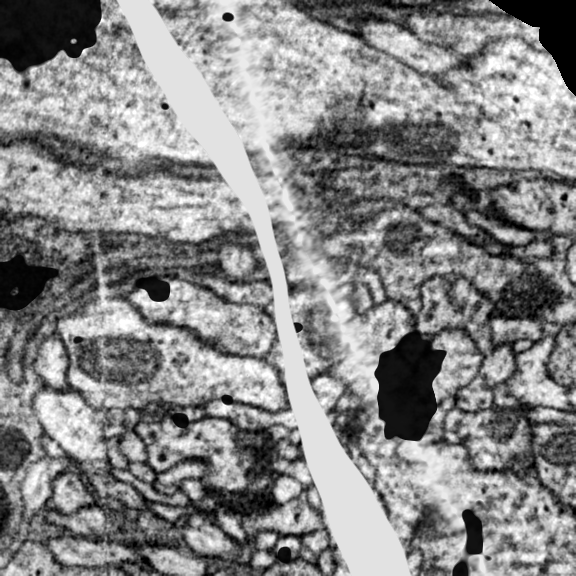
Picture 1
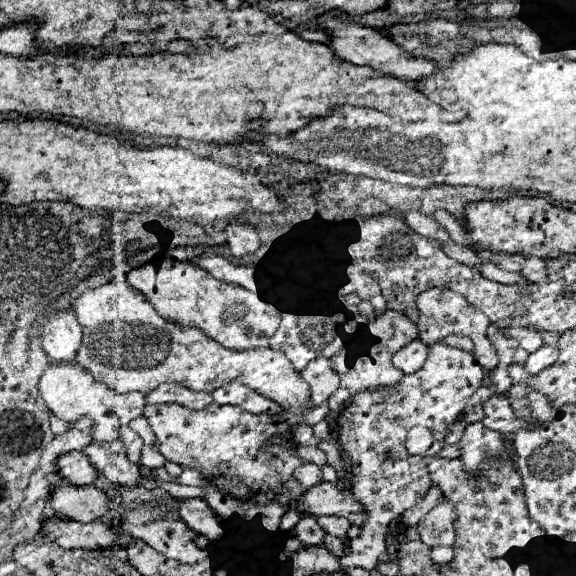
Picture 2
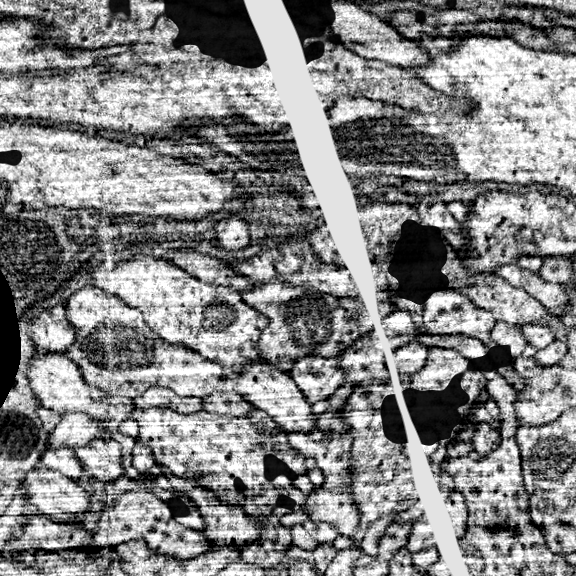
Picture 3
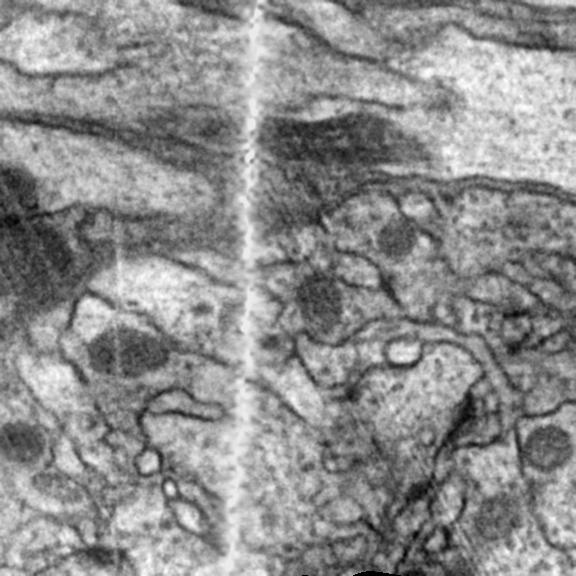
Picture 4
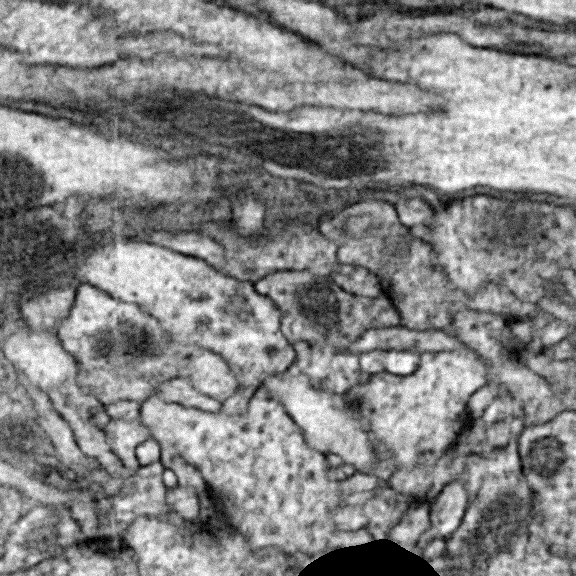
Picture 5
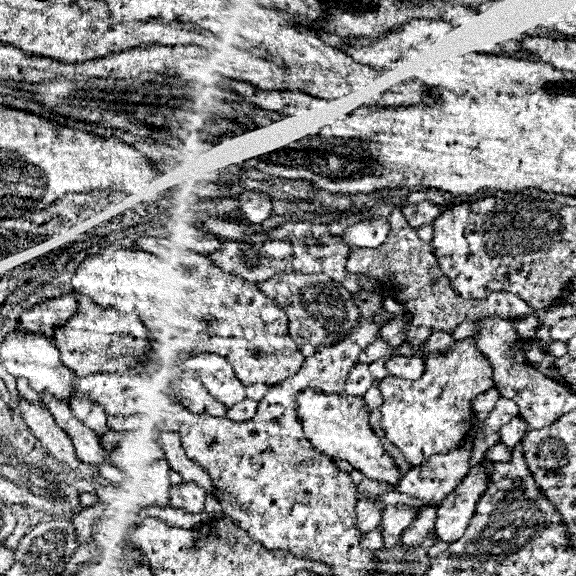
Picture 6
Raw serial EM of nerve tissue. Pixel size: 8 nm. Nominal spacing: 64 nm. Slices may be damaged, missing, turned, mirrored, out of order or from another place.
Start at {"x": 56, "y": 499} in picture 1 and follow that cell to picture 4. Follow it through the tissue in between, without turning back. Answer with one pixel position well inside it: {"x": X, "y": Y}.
{"x": 67, "y": 460}

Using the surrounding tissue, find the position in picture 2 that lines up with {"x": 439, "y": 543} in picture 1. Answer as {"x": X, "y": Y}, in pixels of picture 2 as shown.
{"x": 410, "y": 547}

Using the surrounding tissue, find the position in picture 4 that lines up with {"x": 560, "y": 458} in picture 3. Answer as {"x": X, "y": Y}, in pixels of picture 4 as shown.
{"x": 558, "y": 450}

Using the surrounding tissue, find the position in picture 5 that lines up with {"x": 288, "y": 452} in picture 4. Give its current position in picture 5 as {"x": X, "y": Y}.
{"x": 288, "y": 461}

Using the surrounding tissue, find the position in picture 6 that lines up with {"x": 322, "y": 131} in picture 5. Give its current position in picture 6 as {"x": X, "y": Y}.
{"x": 328, "y": 132}

